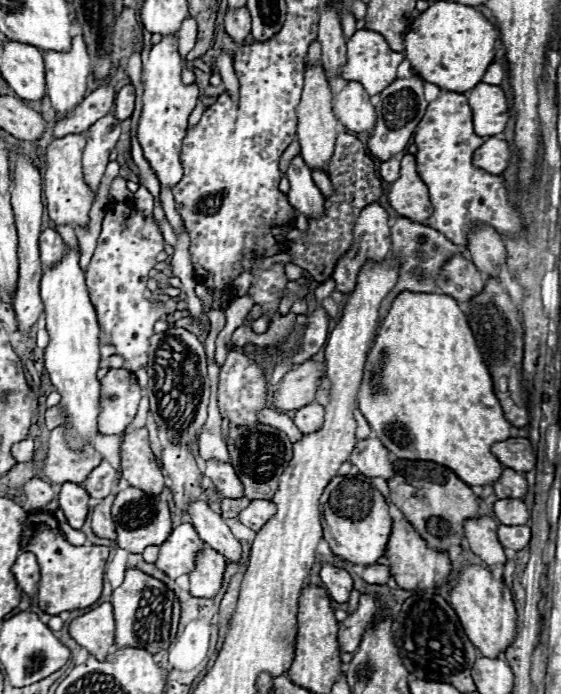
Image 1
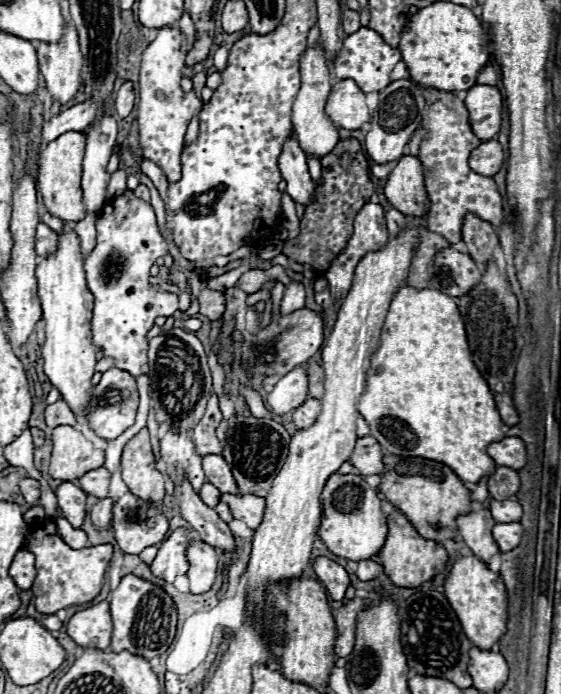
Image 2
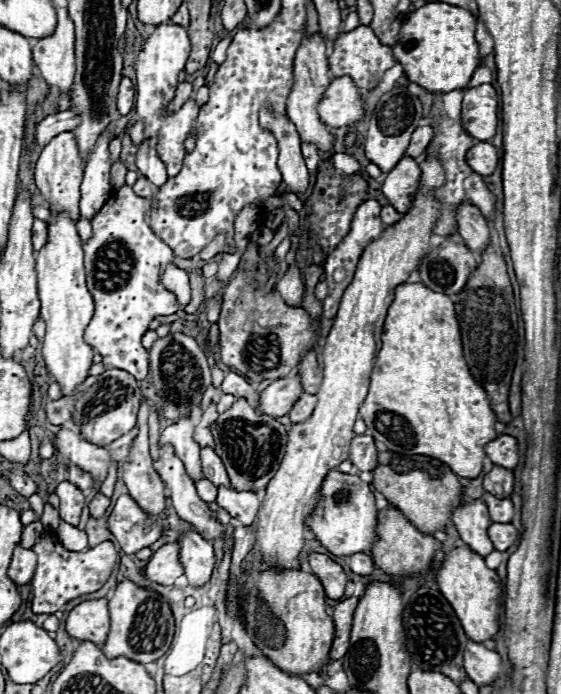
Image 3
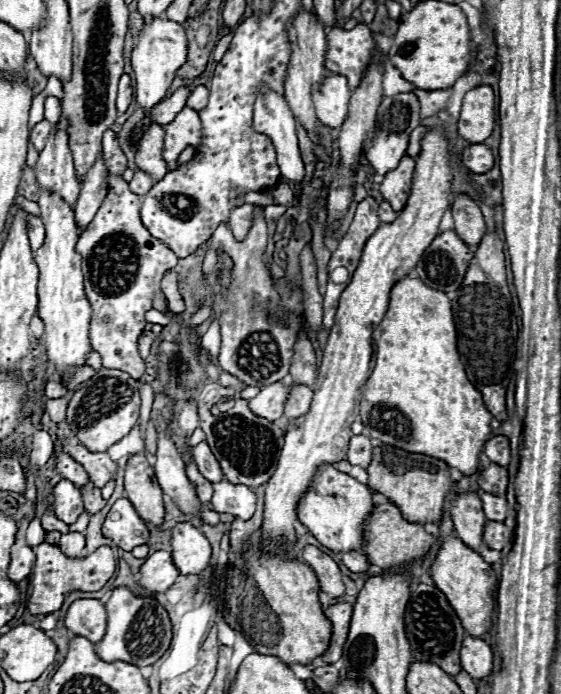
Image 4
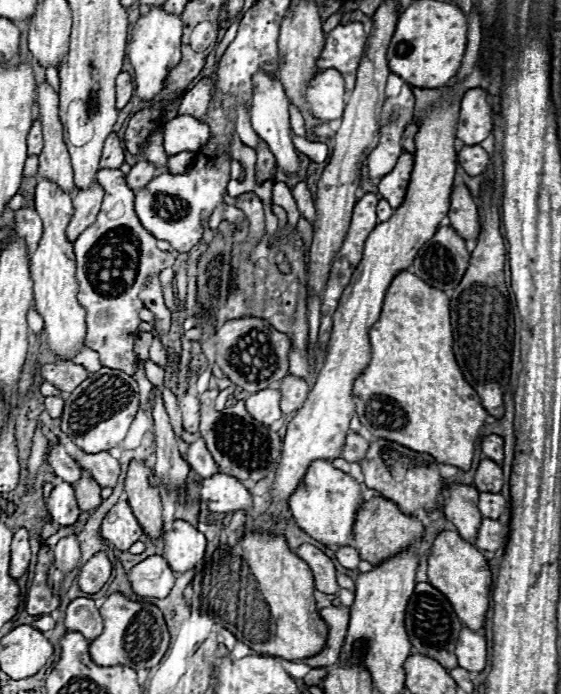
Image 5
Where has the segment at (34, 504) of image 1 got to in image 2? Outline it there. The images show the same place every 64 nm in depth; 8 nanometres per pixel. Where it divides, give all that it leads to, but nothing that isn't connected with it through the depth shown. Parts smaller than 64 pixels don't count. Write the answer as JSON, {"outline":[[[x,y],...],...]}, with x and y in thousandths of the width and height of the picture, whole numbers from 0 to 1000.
{"outline":[[[39,689],[39,692],[36,692],[36,709],[39,709],[39,715],[46,718],[46,726],[50,726],[53,732],[68,729],[68,720],[71,720],[71,715],[75,715],[75,709],[71,709],[71,695],[68,695],[68,692],[61,692],[61,689]]]}

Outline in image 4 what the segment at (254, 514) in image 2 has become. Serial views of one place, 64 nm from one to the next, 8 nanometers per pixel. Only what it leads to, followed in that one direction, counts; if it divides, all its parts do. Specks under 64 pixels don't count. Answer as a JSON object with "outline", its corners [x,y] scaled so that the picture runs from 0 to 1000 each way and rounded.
{"outline":[[[396,692],[381,697],[378,729],[385,738],[403,738],[428,749],[446,749],[456,735],[456,712],[439,700],[421,700],[406,692]]]}

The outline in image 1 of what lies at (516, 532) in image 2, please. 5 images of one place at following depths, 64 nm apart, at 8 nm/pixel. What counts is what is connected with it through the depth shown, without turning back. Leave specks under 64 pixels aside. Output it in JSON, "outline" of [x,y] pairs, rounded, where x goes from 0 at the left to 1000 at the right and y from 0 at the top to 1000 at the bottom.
{"outline":[[[888,758],[888,778],[906,793],[930,793],[945,784],[945,761],[941,758]]]}

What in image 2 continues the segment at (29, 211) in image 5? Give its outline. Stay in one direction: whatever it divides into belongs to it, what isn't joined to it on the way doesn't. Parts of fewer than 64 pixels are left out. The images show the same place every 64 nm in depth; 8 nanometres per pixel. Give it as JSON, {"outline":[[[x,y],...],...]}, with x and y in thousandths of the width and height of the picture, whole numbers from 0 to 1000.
{"outline":[[[71,320],[68,334],[64,334],[64,366],[82,372],[93,363],[100,363],[100,357],[103,357],[103,337],[89,331],[78,320]]]}

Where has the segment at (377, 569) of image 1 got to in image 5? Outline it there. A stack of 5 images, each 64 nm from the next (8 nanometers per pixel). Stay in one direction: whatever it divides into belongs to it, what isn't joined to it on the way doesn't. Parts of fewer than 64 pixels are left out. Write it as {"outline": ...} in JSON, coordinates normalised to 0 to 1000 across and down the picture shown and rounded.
{"outline":[[[613,787],[613,790],[599,790],[599,804],[602,810],[620,818],[620,821],[635,821],[642,813],[642,798],[638,793],[631,793],[627,787]]]}

